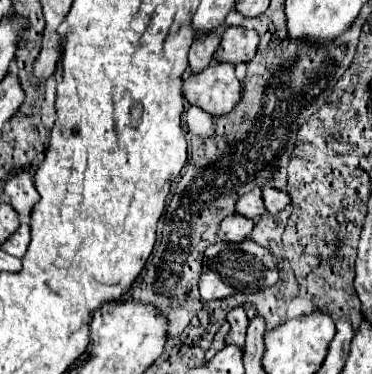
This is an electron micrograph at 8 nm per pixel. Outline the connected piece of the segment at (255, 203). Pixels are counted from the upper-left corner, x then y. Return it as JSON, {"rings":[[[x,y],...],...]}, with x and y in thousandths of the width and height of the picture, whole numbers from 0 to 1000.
{"rings":[[[680,505],[669,516],[659,516],[637,548],[632,548],[637,570],[653,575],[653,580],[669,580],[669,586],[685,586],[685,580],[702,580],[712,570],[712,548],[707,548],[707,527],[702,527],[702,505]]]}

